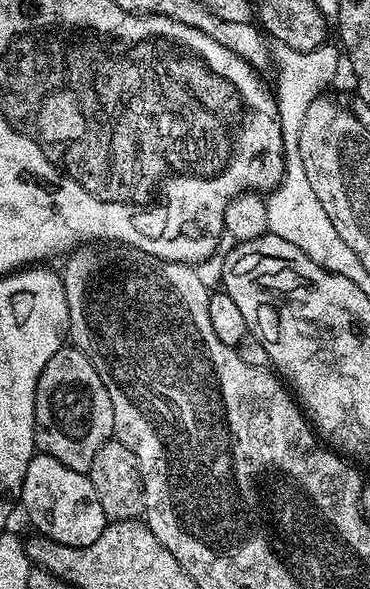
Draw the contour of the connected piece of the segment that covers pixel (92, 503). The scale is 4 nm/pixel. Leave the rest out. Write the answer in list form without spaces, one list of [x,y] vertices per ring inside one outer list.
[[[43,453],[33,454],[30,465],[26,465],[19,502],[39,534],[71,547],[94,545],[110,522],[87,474],[70,469],[62,465],[62,461]]]

